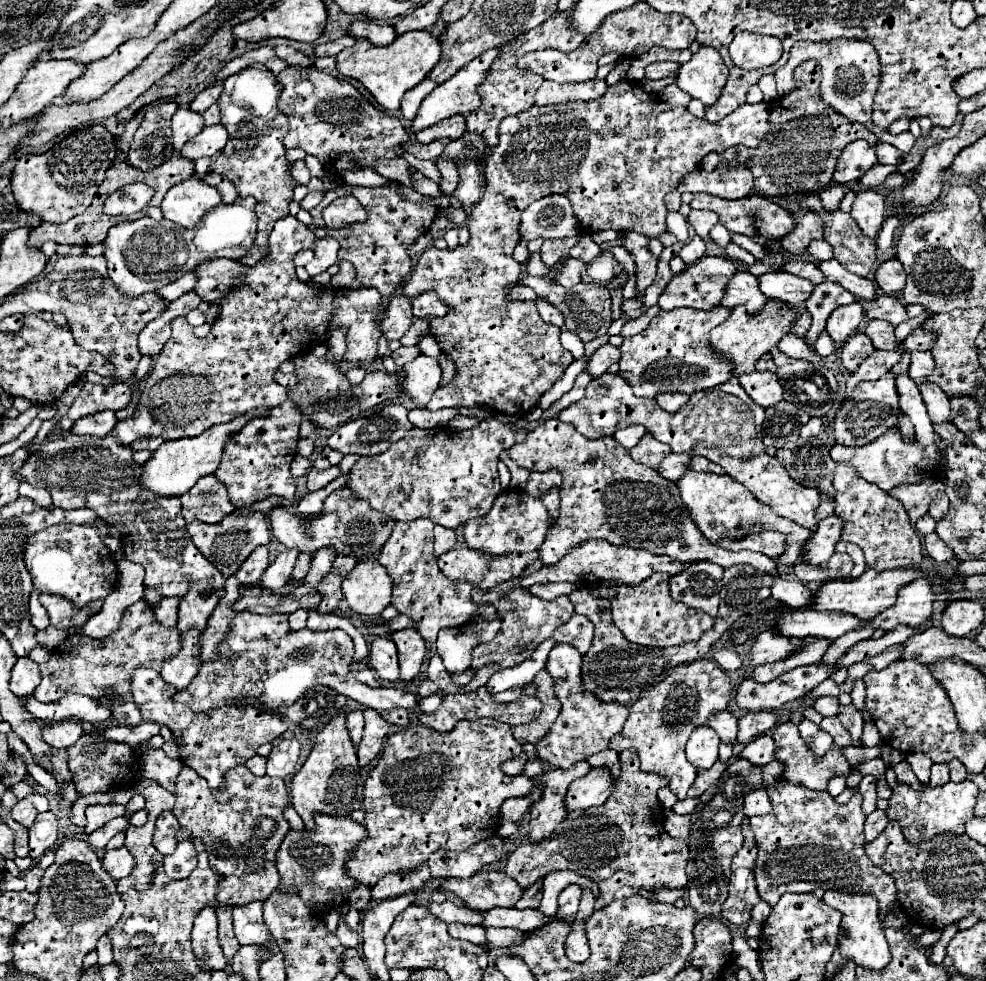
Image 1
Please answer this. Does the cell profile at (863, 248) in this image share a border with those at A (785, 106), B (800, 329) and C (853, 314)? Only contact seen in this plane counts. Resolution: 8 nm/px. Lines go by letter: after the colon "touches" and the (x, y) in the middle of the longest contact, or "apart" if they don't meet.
A: touches (804, 194)
B: apart
C: apart

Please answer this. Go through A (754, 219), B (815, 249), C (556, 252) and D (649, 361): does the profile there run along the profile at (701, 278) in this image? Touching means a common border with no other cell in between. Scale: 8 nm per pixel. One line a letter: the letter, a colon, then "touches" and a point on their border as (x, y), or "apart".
A: apart
B: apart
C: apart
D: touches (691, 308)

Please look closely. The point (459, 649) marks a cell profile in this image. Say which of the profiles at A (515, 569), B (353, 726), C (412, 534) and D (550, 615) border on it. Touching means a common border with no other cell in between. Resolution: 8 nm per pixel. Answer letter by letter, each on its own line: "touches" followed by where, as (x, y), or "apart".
A: apart
B: apart
C: touches (464, 623)
D: touches (489, 641)

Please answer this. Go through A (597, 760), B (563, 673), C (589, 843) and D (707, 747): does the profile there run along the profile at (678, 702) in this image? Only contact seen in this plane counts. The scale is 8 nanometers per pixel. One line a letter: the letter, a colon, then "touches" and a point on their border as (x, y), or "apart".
A: touches (614, 750)
B: touches (621, 729)
C: touches (641, 767)
D: touches (686, 744)

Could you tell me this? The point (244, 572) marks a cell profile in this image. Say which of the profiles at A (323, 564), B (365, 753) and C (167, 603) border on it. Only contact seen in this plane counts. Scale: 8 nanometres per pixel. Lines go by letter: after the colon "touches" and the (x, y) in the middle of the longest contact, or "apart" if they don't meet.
A: apart
B: apart
C: apart

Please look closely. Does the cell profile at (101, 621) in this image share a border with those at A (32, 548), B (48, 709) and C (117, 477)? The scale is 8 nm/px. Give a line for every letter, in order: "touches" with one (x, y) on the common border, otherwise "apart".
A: touches (115, 583)
B: apart
C: touches (140, 565)

